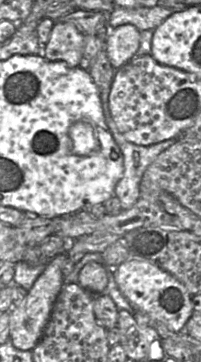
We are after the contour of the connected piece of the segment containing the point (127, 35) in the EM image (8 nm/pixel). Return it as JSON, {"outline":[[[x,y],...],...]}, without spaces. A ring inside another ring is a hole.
{"outline":[[[122,24],[110,29],[105,50],[112,66],[119,69],[136,56],[141,41],[141,31],[132,24]]]}

